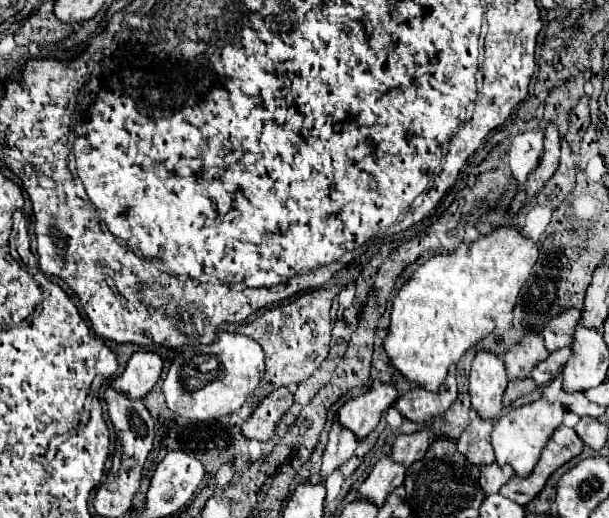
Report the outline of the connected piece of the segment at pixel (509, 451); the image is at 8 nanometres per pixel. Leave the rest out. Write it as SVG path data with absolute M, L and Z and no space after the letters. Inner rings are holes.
M544 398L524 404L508 414L504 414L492 430L492 446L496 452L496 462L500 464L510 464L514 474L518 478L526 478L534 468L536 462L540 460L540 454L544 450L544 446L548 444L548 438L552 438L552 430L556 430L556 426L562 424L562 414L564 414L564 406L560 402L546 402Z

